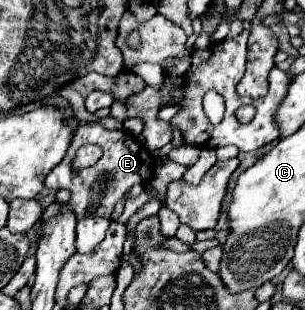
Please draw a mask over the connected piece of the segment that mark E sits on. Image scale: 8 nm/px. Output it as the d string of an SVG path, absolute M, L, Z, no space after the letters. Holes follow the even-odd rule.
M80 122L74 134L74 144L66 152L66 160L62 160L62 164L58 164L58 168L54 168L50 176L46 176L44 184L46 188L52 190L60 190L60 188L70 190L70 200L66 202L66 208L70 208L78 220L94 218L94 216L102 216L110 220L116 202L122 200L134 184L142 184L142 186L150 184L152 174L154 174L154 158L142 144L136 142L132 134L128 134L126 130L108 130L100 122ZM82 144L98 144L102 148L102 156L94 166L74 170L72 160Z

